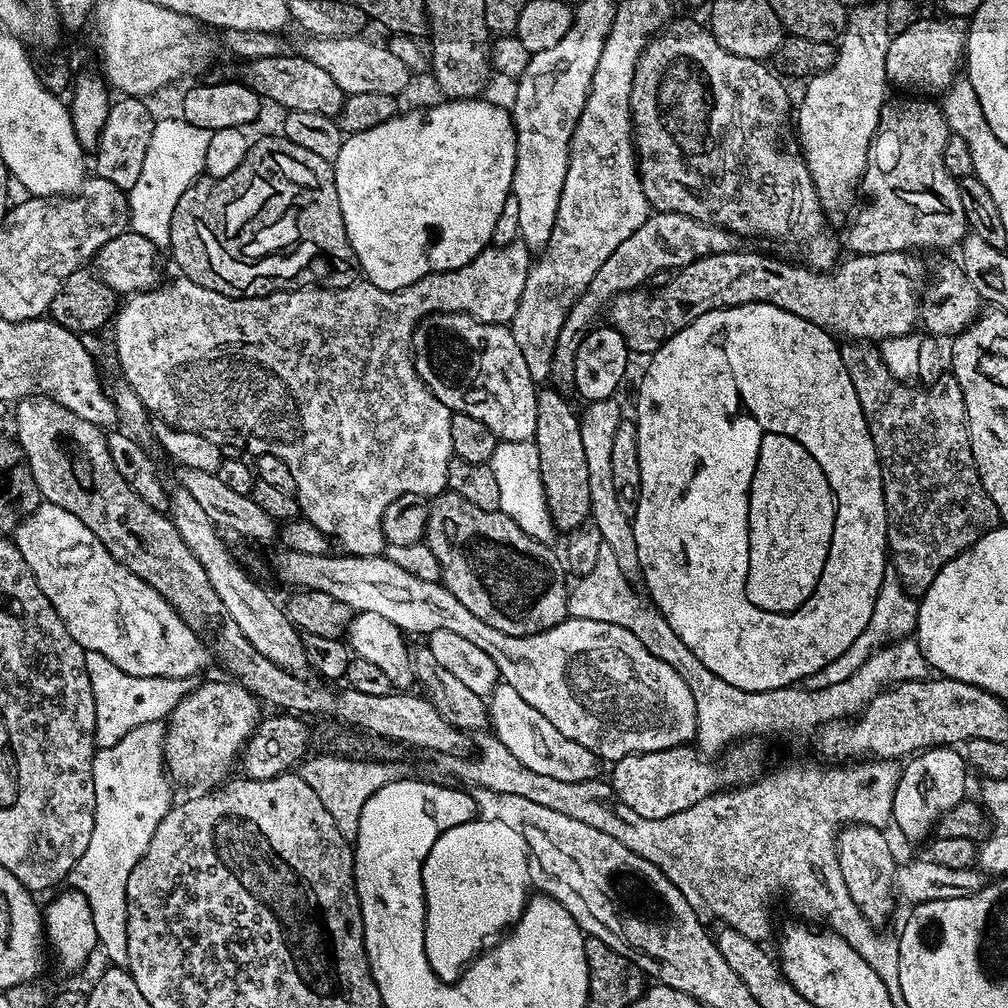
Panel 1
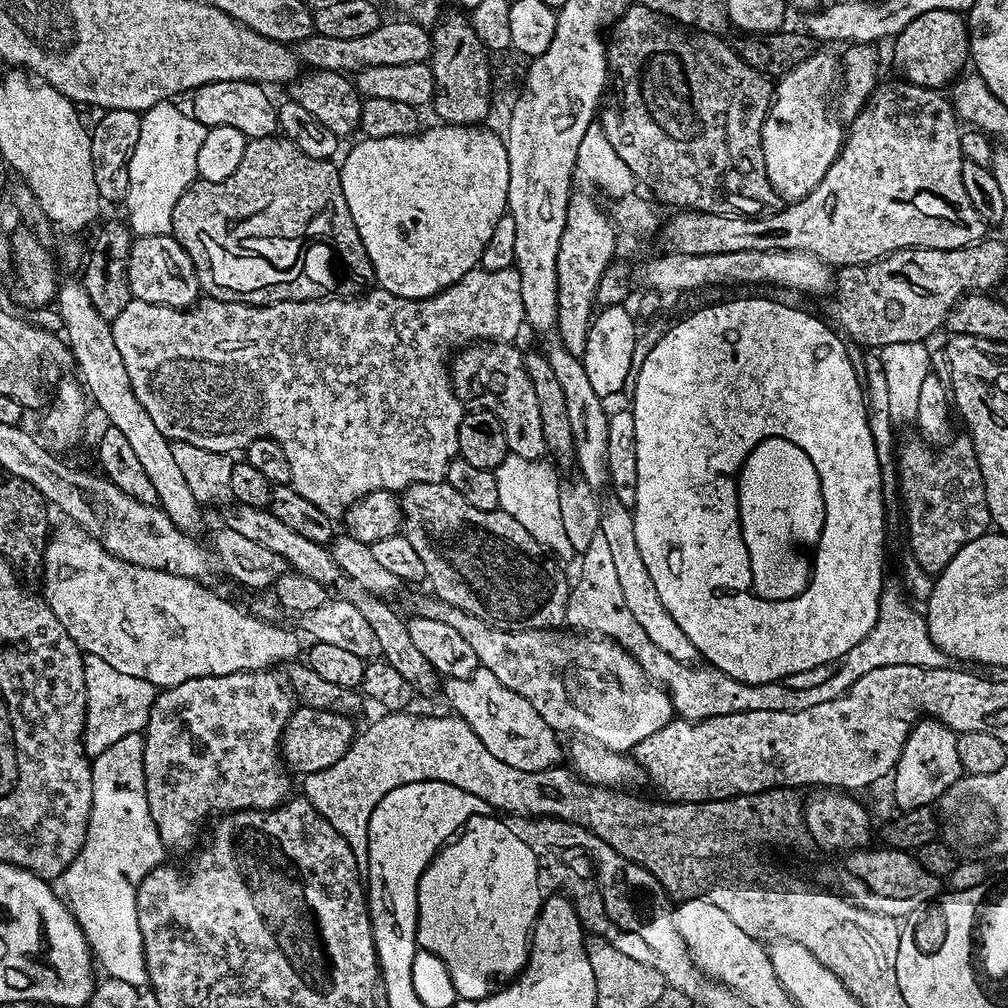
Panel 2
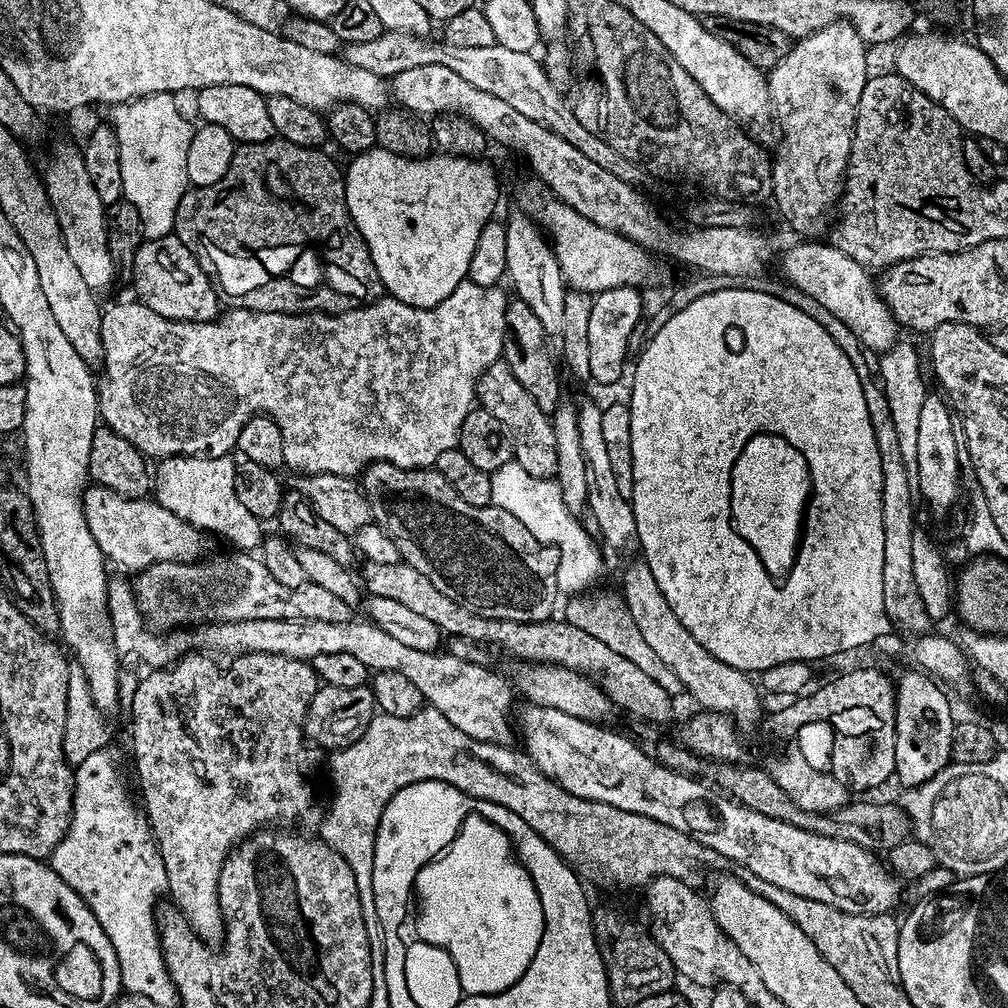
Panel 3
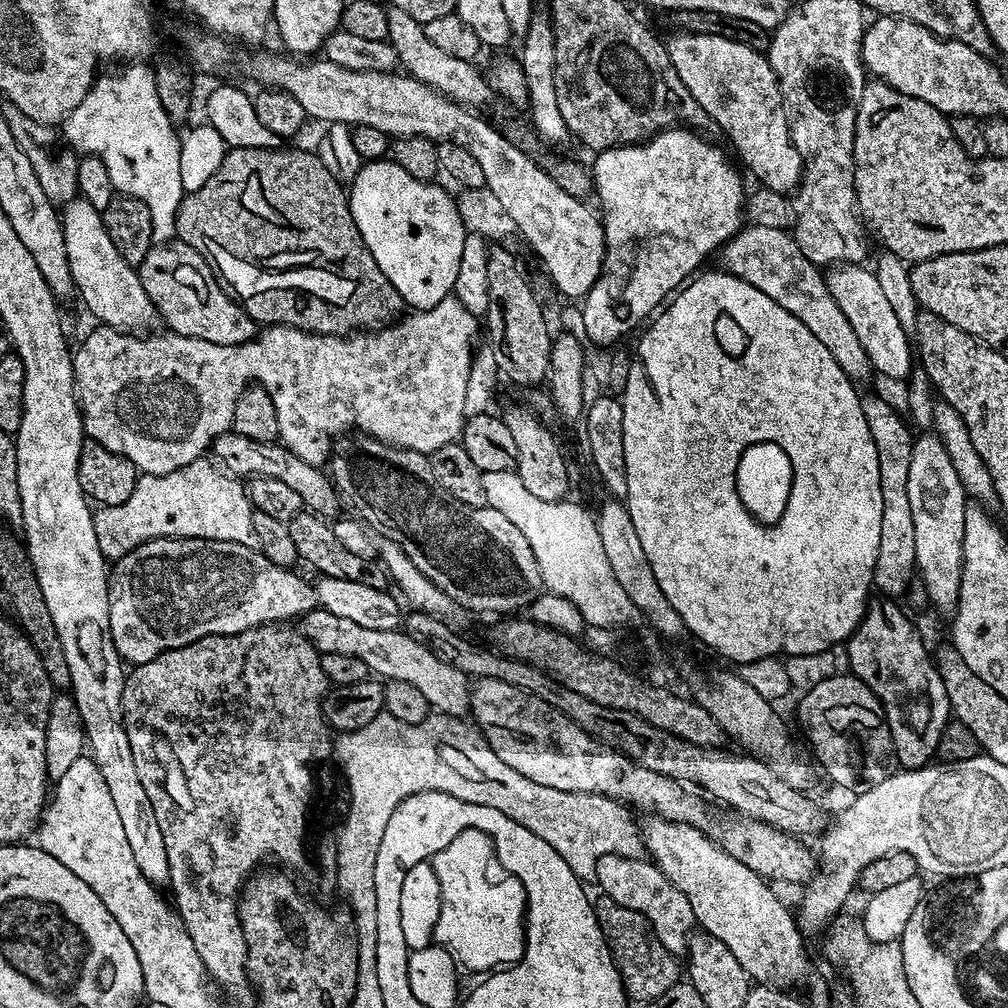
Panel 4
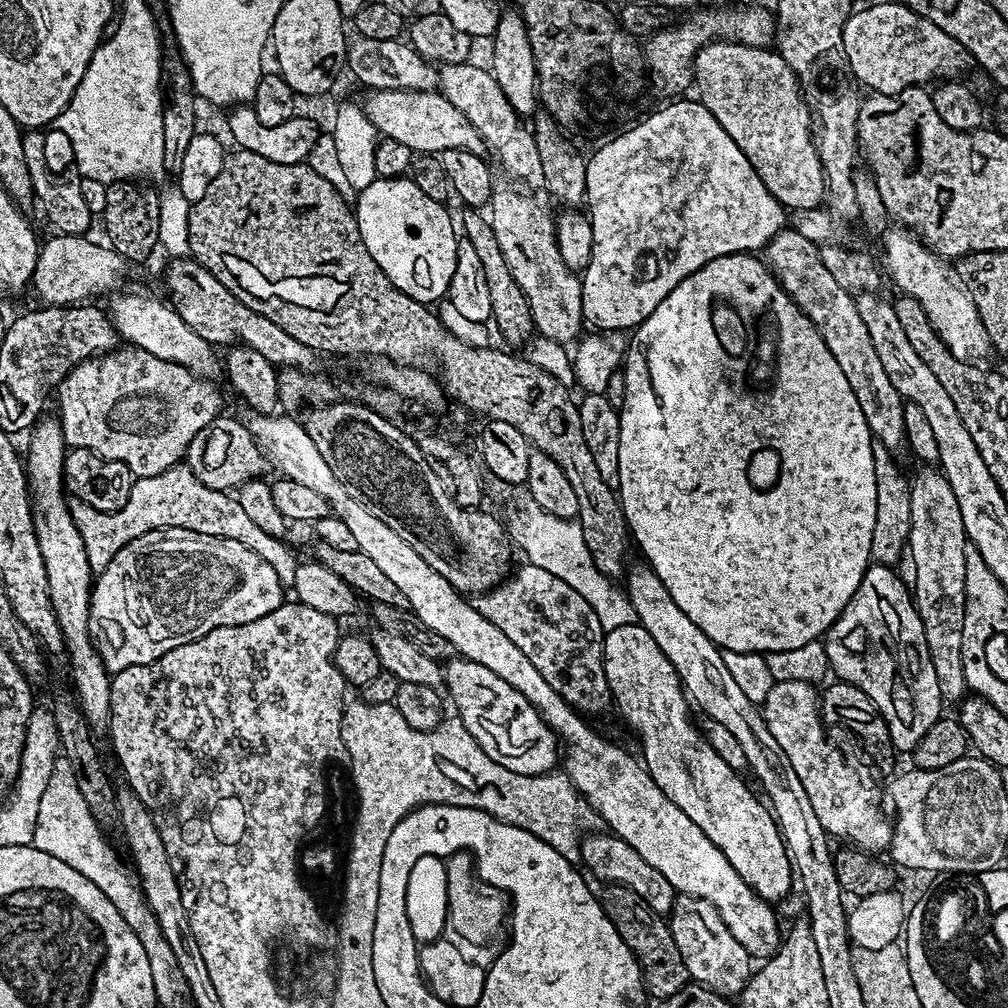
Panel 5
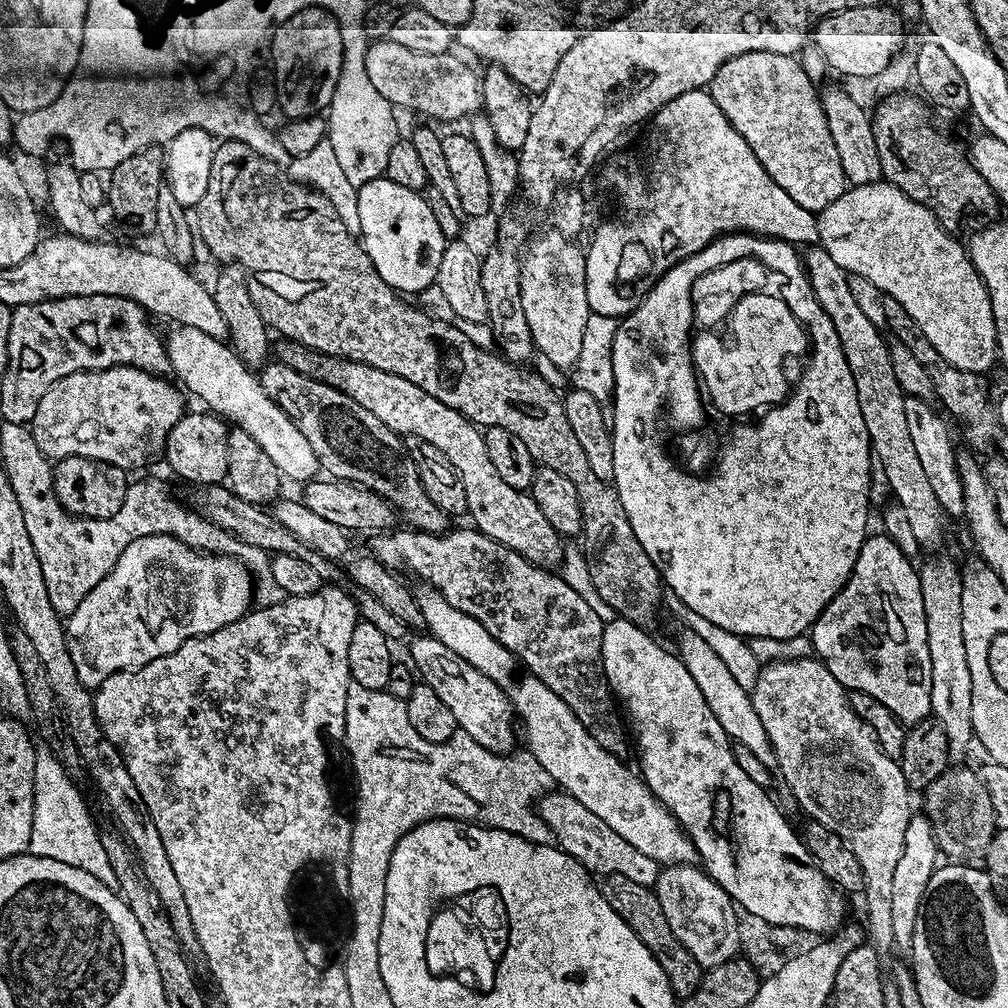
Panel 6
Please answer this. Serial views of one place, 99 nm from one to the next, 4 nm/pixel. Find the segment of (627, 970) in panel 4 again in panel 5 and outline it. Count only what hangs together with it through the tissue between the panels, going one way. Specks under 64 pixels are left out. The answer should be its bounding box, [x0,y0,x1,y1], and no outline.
[598,882,690,1002]

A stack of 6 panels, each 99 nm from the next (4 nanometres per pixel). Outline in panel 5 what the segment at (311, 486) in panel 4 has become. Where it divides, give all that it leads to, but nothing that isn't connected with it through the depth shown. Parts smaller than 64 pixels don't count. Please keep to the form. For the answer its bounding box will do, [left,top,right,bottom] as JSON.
[184,416,270,492]

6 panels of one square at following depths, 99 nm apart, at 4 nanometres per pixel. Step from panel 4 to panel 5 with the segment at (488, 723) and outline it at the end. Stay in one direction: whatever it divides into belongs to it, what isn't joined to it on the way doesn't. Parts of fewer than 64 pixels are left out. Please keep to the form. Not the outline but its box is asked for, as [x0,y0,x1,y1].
[442,658,562,776]

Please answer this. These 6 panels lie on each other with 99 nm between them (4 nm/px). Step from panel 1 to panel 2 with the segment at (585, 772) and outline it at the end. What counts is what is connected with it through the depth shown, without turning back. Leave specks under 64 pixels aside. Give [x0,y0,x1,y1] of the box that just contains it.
[443,667,562,772]

